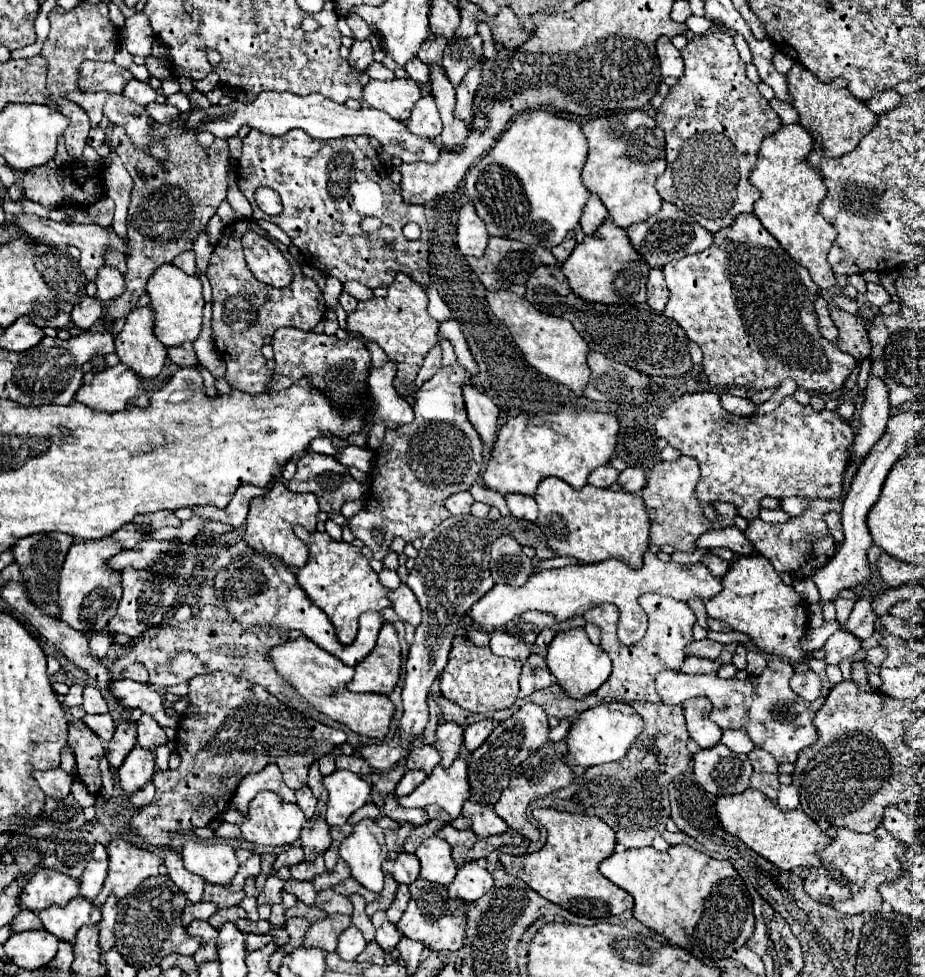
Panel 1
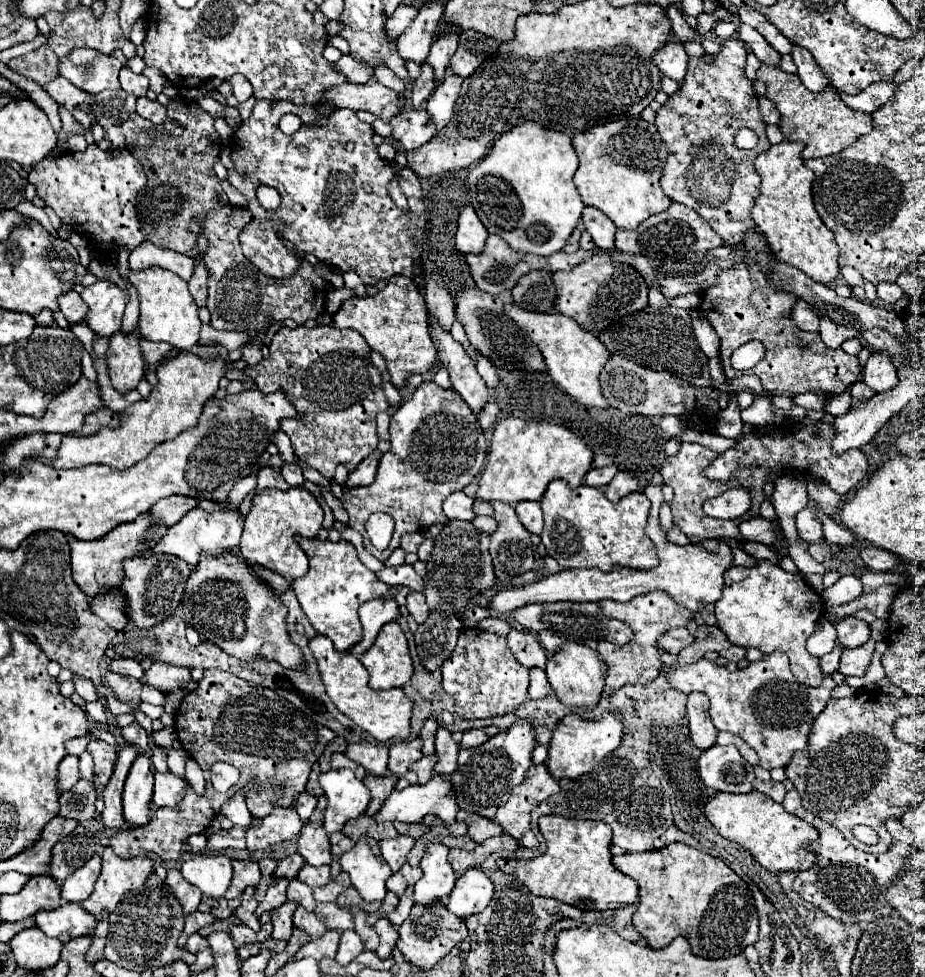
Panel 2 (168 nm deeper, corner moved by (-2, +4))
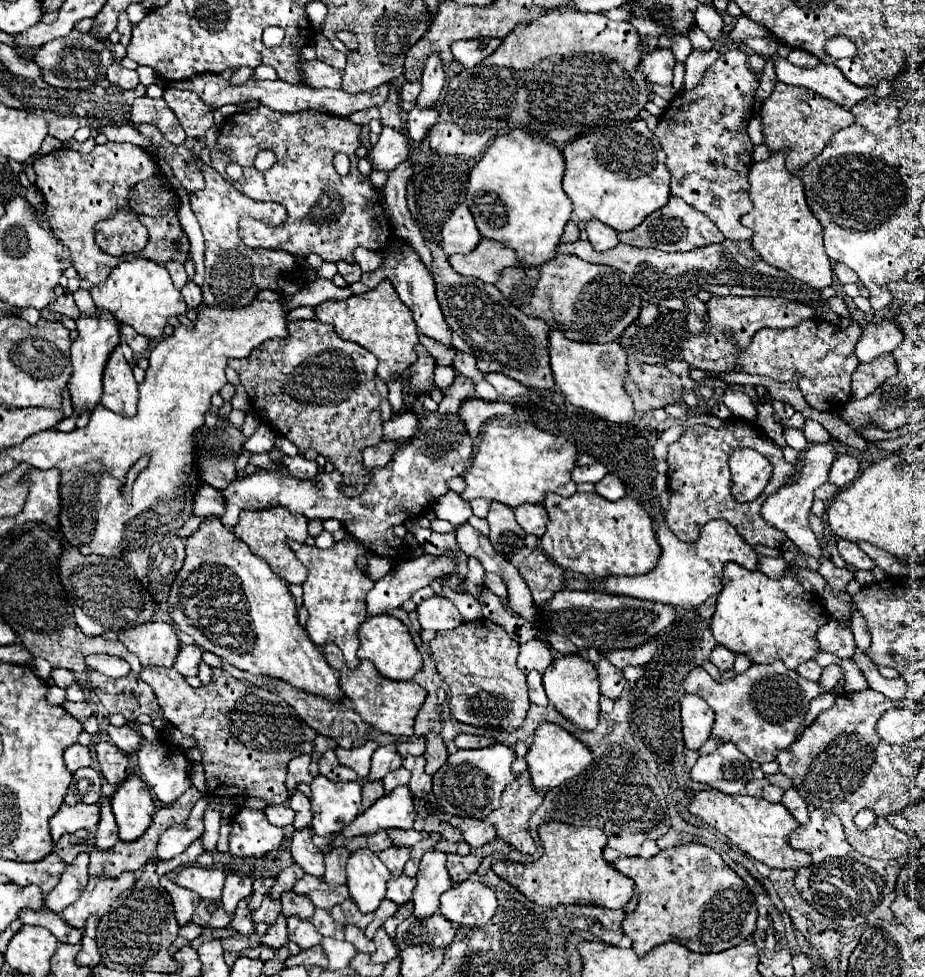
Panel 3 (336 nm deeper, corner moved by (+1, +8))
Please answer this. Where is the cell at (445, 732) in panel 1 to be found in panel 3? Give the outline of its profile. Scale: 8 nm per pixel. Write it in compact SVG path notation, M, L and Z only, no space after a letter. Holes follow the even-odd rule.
M429 732L425 738L427 738L427 750L423 754L427 758L425 772L433 776L445 764L445 760L447 760L449 754L447 754L447 748L445 748L445 744L443 744L443 740L441 740L439 734Z

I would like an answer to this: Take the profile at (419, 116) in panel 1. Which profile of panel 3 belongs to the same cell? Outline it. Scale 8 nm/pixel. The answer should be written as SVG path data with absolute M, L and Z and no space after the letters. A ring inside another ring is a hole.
M383 126L379 142L371 148L369 158L373 162L373 168L393 170L399 162L403 162L409 156L409 152L411 152L411 142L401 130Z

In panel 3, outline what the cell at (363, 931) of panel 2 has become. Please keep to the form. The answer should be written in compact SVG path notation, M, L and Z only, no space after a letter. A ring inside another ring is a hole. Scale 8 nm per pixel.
M347 926L345 928L345 940L351 942L357 948L357 952L367 952L367 954L373 954L375 952L375 944L363 934L361 928Z

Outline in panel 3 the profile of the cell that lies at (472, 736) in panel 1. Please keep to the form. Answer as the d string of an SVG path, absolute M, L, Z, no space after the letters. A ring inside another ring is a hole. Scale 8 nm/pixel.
M459 734L455 738L455 746L457 748L481 748L483 742L481 742L481 736L475 736L475 734Z

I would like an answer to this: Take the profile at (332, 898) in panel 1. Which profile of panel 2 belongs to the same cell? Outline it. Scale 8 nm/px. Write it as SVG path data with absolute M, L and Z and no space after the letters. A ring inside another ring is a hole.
M334 902L330 904L318 904L314 914L326 924L328 930L352 930L354 922L352 922L352 914L346 912L346 908L338 908Z

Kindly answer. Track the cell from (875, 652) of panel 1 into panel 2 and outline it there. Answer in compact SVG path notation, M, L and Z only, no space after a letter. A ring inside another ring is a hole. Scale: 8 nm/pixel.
M868 640L866 644L862 644L862 648L842 652L838 672L842 676L864 676L866 668L870 666L872 652L874 652L874 640Z

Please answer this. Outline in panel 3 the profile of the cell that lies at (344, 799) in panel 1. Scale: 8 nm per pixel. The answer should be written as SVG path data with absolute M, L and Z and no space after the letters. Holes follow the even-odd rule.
M319 774L311 782L311 790L313 790L311 828L317 836L341 832L359 814L359 808L361 808L359 782L327 780L323 774Z

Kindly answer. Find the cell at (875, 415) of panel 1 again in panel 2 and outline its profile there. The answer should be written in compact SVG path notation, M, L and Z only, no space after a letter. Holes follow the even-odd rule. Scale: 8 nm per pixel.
M872 352L868 362L864 364L864 382L876 390L890 390L898 384L896 366L892 364L890 356L886 352Z

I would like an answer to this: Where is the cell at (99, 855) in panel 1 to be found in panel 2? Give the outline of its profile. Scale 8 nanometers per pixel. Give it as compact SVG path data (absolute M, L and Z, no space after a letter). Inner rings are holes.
M96 854L94 858L90 858L84 866L80 866L72 876L68 876L62 884L60 884L60 894L62 900L66 902L84 902L92 888L94 888L94 880L98 878L100 872L100 856Z

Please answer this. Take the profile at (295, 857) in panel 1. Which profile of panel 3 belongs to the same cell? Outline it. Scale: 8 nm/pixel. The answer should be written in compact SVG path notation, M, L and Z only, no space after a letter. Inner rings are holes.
M299 864L287 866L287 868L277 876L277 880L275 880L275 884L273 884L269 896L275 900L275 898L279 898L285 890L293 890L295 882L297 882L303 874L305 874L305 872L303 872L303 868L299 868Z

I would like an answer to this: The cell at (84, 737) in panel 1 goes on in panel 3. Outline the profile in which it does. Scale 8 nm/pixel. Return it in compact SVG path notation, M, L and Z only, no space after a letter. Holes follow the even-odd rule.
M97 742L95 754L97 754L99 766L101 766L101 774L109 784L117 786L131 774L131 772L127 772L129 770L127 756L123 752L119 752L119 748L115 748L113 744Z

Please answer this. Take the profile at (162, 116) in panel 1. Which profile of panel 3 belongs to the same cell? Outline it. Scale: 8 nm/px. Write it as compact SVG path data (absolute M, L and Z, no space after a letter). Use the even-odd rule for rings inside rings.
M141 96L139 100L135 100L135 104L131 106L131 122L135 124L147 122L157 126L165 134L165 138L175 146L185 142L185 132L175 114L167 108L163 98Z

